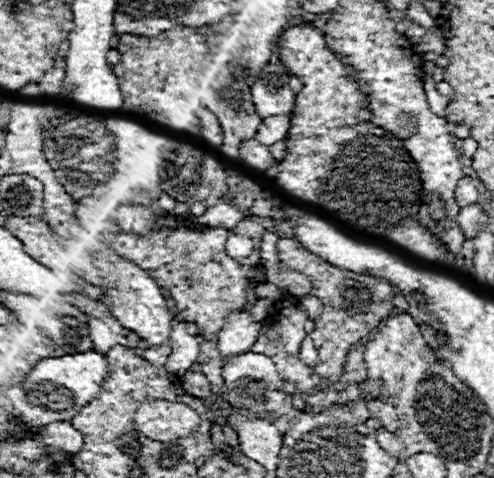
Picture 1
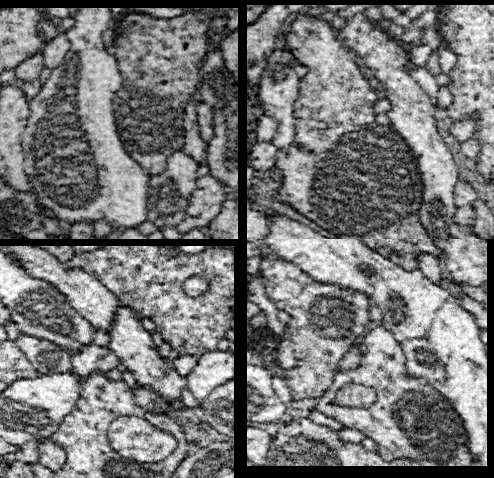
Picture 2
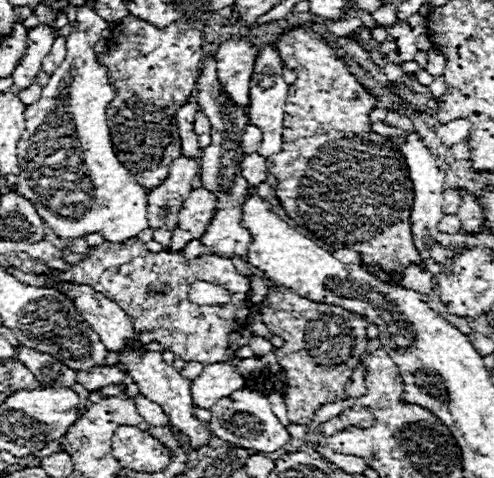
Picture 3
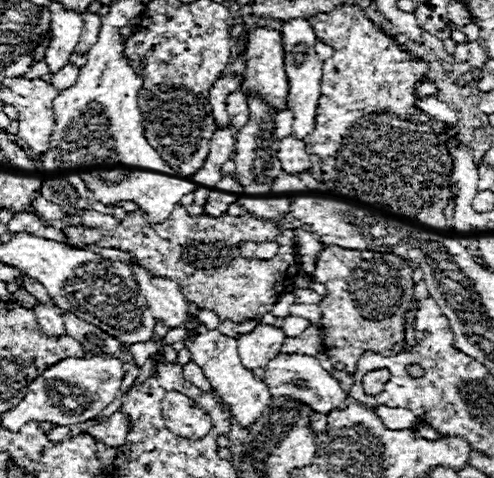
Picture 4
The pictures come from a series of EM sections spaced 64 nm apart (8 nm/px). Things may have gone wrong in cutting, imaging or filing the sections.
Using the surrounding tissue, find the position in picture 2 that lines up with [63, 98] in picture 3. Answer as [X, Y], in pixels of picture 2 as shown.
[66, 88]

